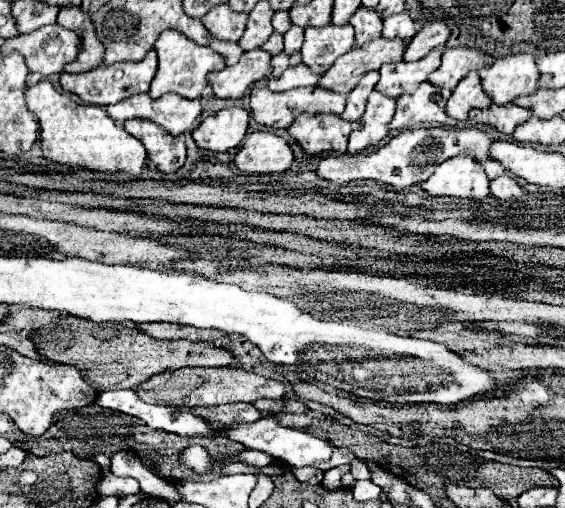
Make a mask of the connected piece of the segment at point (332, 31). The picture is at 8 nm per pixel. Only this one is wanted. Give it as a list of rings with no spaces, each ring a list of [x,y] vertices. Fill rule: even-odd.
[[[325,25],[321,29],[307,27],[305,41],[301,47],[303,63],[309,65],[315,73],[325,73],[337,57],[351,51],[355,45],[353,25]]]

